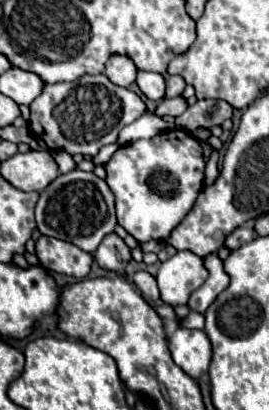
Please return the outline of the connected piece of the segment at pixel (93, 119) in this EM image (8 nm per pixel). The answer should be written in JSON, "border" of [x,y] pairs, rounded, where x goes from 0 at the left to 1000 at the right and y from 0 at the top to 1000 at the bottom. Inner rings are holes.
{"border":[[[316,183],[271,202],[167,207],[108,261],[108,310],[138,339],[152,334],[197,368],[249,368],[257,378],[301,373],[323,383],[361,378],[383,354],[428,349],[442,320],[546,271],[517,232],[413,202],[390,183]]]}

